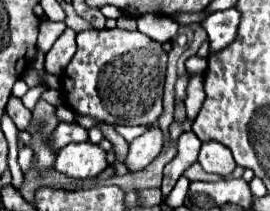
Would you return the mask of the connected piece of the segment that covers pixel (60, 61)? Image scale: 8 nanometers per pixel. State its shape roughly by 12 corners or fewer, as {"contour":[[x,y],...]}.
{"contour":[[67,28],[45,56],[45,70],[61,74],[75,54],[75,32]]}

